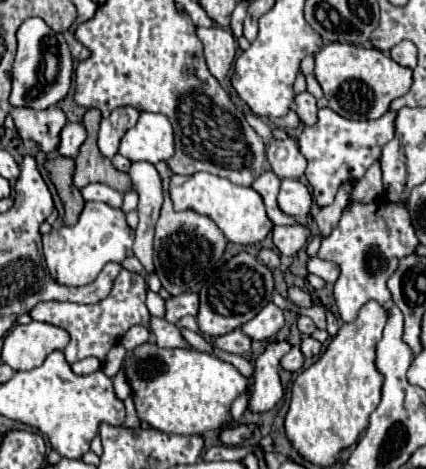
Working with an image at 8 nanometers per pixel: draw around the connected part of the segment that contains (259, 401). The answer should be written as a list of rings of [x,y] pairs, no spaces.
[[[280,341],[266,347],[266,351],[256,359],[256,373],[250,391],[248,409],[252,413],[266,413],[282,399],[284,389],[278,377],[278,365],[282,355],[290,349],[290,343]]]

